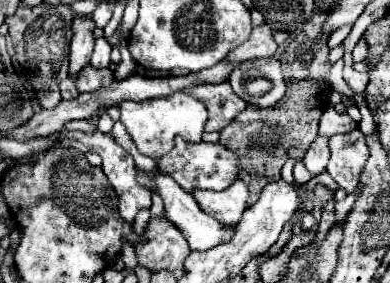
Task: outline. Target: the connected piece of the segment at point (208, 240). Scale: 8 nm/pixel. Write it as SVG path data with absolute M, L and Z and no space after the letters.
M137 169L137 177L139 177L137 181L139 181L143 187L147 187L147 189L159 193L159 197L161 197L163 203L165 203L165 219L169 219L169 221L181 231L181 235L187 239L187 243L189 243L189 247L191 247L193 251L207 251L207 249L211 249L211 247L215 247L215 245L219 245L219 243L225 243L225 241L229 241L229 239L233 237L233 233L235 233L233 229L223 227L223 225L217 223L213 217L209 217L207 213L203 213L203 211L197 207L197 201L193 199L193 195L187 193L187 191L181 191L181 187L179 187L173 179L169 179L169 175L161 173L161 171L157 169L157 173L151 177L149 173Z

